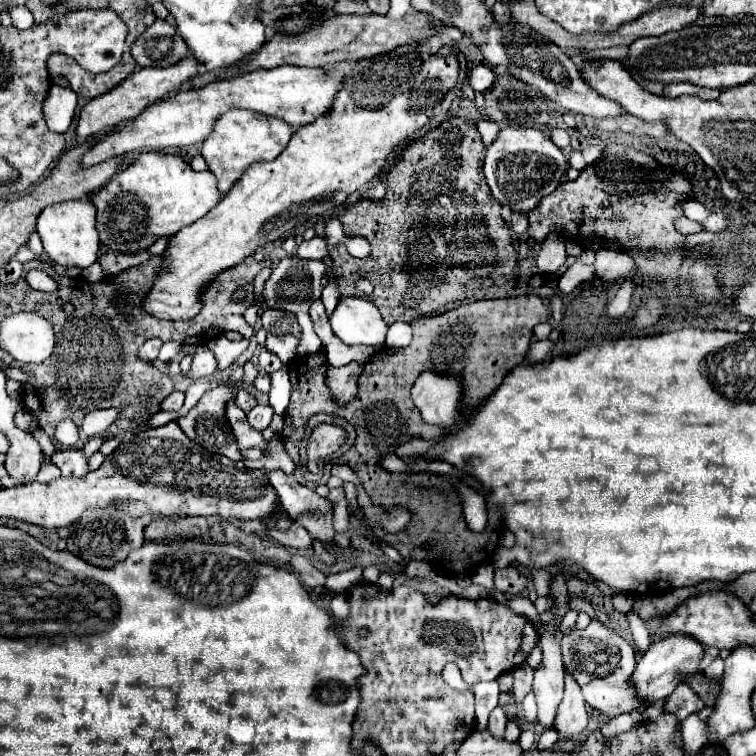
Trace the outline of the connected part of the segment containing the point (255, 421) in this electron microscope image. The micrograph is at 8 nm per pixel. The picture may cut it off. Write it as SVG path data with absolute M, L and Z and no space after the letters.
M257 405L257 407L253 407L253 409L247 413L249 423L251 423L257 431L263 431L263 429L271 423L271 417L273 417L273 409L271 409L269 405Z

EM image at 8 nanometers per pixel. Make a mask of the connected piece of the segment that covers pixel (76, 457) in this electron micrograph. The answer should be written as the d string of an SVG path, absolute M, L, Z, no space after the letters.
M69 449L69 451L57 451L51 455L53 463L61 469L63 477L83 477L89 473L87 469L87 457L81 449Z

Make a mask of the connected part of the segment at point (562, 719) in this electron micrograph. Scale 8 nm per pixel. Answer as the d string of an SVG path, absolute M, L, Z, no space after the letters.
M569 667L565 669L565 691L563 701L557 709L555 729L561 733L561 739L571 739L577 733L583 733L587 727L587 707L581 695L581 687L571 677Z

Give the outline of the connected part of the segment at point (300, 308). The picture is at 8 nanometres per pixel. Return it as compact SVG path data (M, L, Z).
M299 257L281 259L281 263L273 269L271 277L265 281L265 287L263 287L265 299L263 299L261 307L289 311L297 317L297 321L301 325L302 335L299 347L296 349L296 355L309 355L321 347L321 341L313 329L313 322L309 319L309 305L315 299L321 299L321 291L325 287L325 281L327 281L327 269L325 269L323 261L305 261Z

